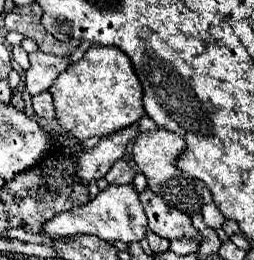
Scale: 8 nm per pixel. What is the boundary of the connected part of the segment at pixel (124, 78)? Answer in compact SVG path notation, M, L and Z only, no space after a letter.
M91 46L79 62L69 64L69 68L59 74L49 92L53 94L57 108L55 118L71 136L81 142L91 136L109 136L115 130L127 128L145 116L141 102L143 90L133 70L133 62L123 50L115 46Z

